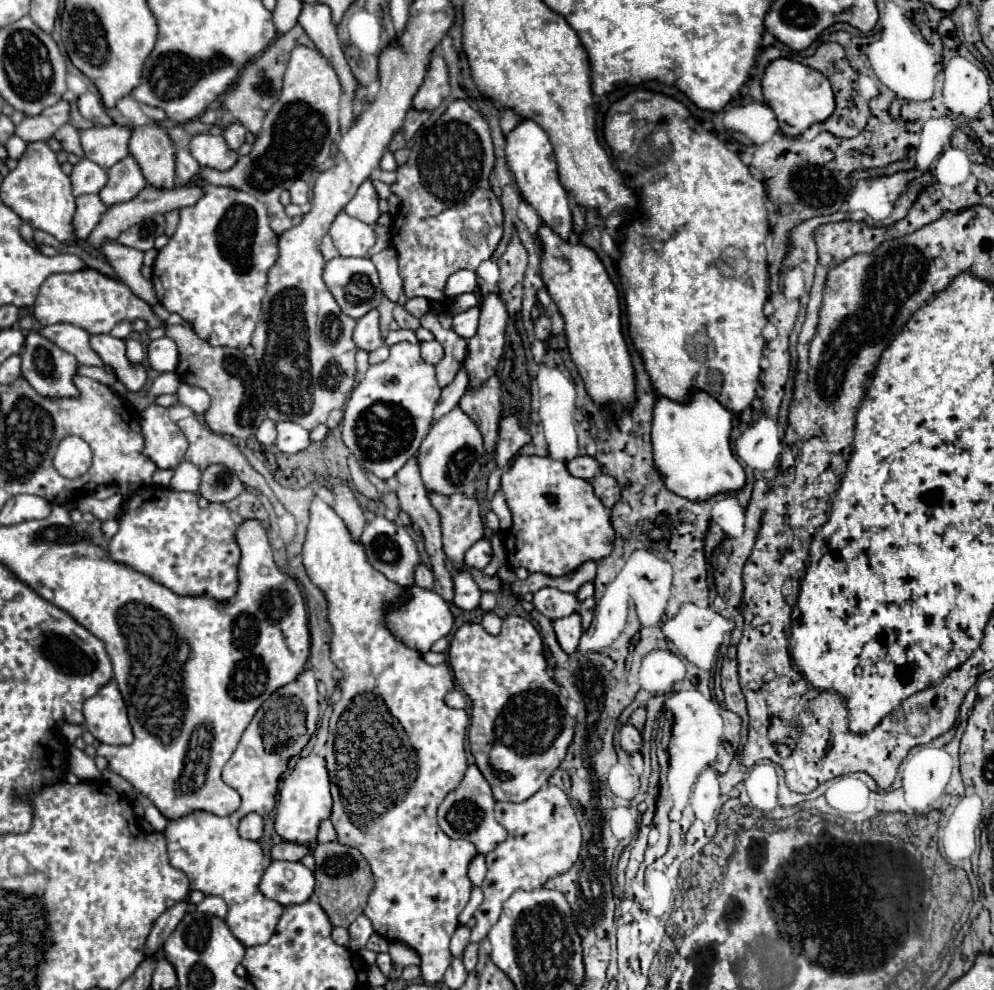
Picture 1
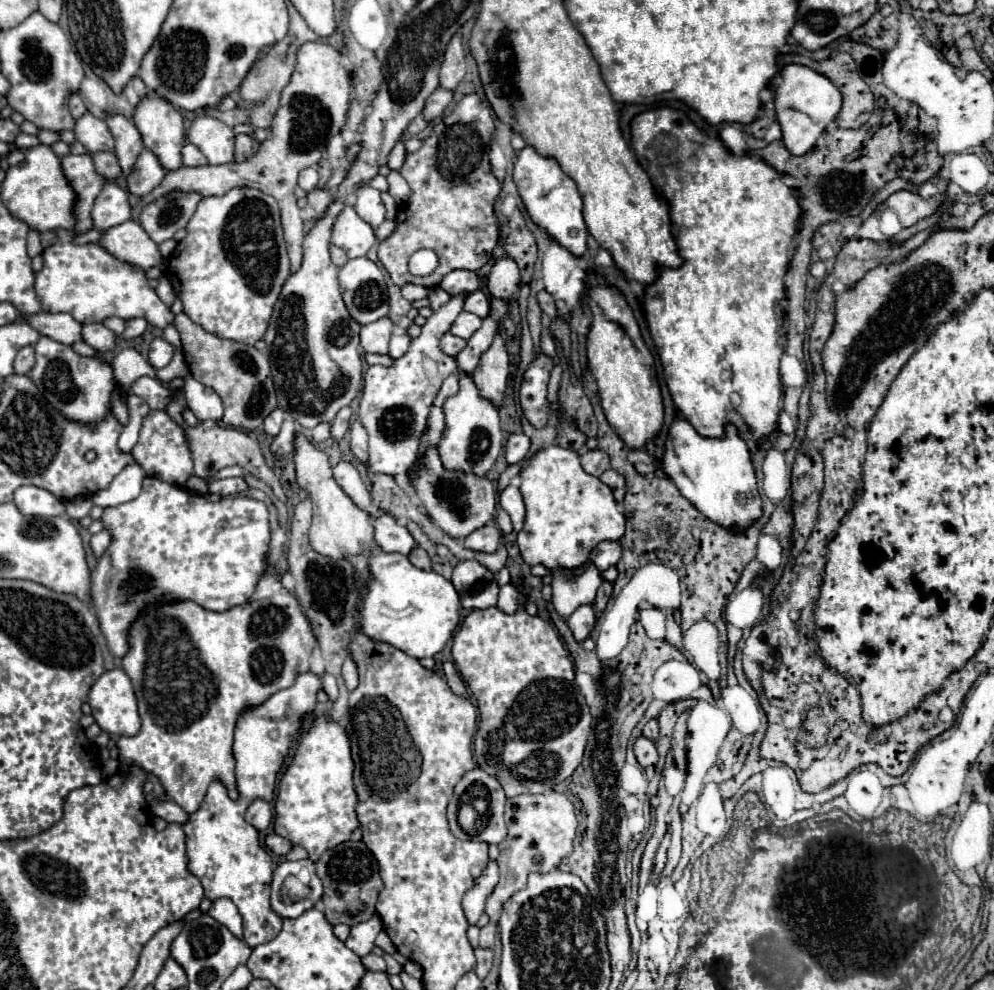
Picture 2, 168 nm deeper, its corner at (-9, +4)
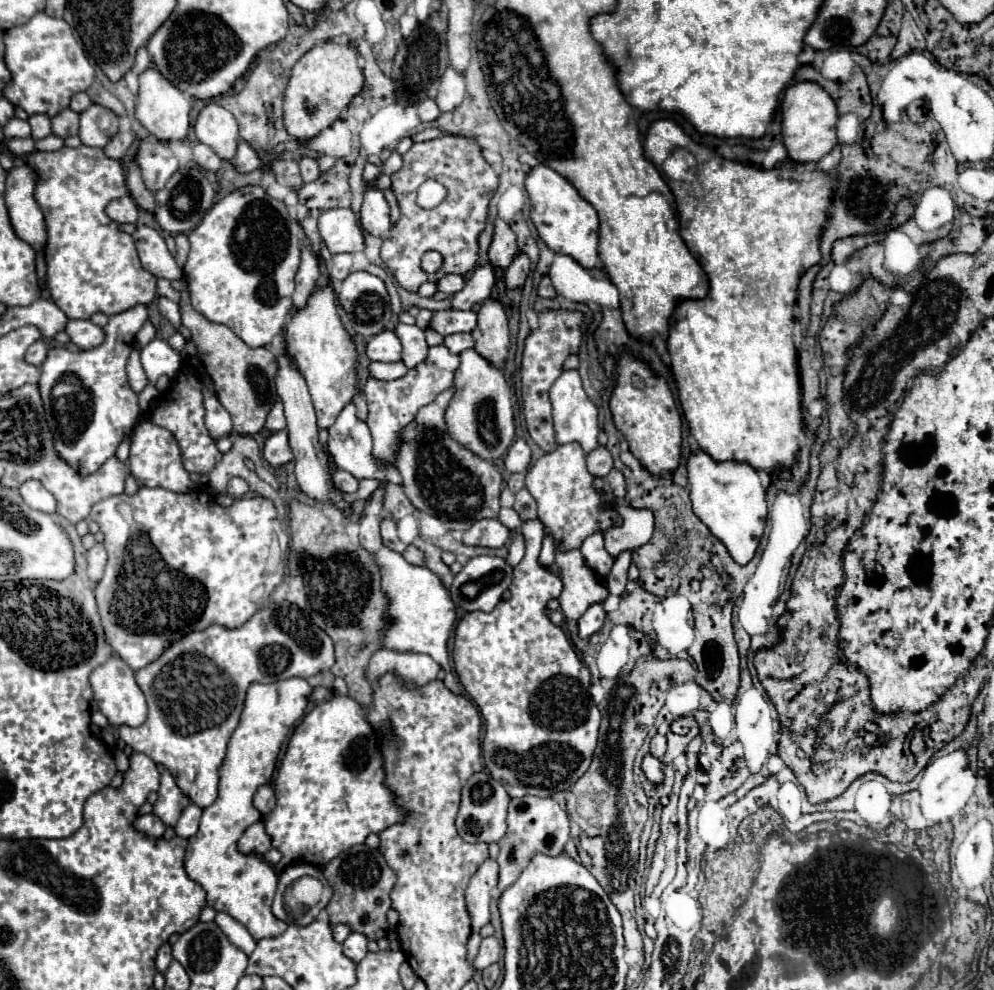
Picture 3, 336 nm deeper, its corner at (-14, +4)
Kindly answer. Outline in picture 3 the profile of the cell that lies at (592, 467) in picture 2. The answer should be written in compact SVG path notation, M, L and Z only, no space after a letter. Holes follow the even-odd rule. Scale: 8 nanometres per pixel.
M598 446L596 450L592 450L586 458L586 464L588 464L588 472L594 476L600 476L600 478L604 478L614 468L612 456L604 446Z

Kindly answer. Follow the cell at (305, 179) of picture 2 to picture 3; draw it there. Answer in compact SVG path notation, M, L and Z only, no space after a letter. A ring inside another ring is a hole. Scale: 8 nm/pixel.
M302 158L300 160L300 174L302 174L302 180L304 182L314 182L320 178L320 168L318 168L318 162L312 160L312 158Z

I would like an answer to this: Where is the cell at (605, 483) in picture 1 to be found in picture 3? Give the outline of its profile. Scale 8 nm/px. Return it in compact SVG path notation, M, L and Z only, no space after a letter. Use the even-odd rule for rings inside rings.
M612 470L606 476L606 484L610 486L610 490L612 490L612 494L616 498L624 498L624 494L626 494L626 480L624 480L624 476L622 476L620 470Z

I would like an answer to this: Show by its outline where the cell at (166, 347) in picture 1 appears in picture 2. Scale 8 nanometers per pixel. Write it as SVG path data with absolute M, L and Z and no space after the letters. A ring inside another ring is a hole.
M155 338L149 346L149 364L159 370L165 368L173 358L173 346L169 342L165 342L163 338Z

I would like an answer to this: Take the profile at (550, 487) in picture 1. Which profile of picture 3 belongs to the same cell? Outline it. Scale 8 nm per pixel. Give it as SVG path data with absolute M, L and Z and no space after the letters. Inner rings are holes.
M562 444L556 450L544 454L528 472L526 472L526 490L534 496L538 504L538 520L544 524L544 534L554 538L554 548L560 552L580 548L584 538L596 532L606 532L612 526L622 524L622 516L616 512L614 504L602 502L602 490L594 488L594 476L586 468L586 454L578 444Z

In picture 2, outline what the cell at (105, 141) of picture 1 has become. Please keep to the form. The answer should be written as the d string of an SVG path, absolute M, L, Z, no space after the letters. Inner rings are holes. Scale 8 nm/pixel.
M85 112L75 122L75 138L87 148L87 152L111 152L113 150L113 136L109 134L109 128L105 120L95 118L91 112Z

